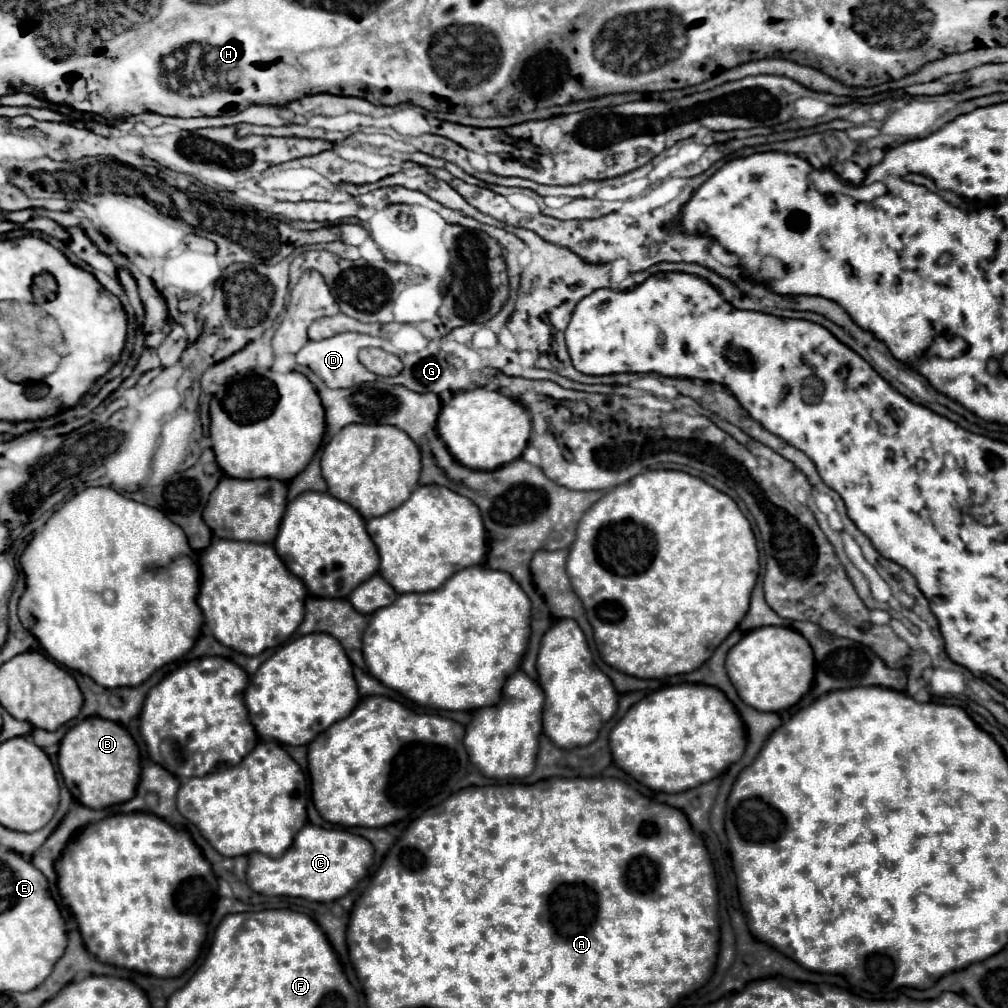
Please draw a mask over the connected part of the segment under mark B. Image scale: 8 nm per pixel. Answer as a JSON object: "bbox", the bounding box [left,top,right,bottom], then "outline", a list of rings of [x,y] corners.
{"bbox":[57,718,139,810],"outline":[[[87,718],[73,726],[61,740],[57,764],[63,774],[65,786],[83,806],[101,810],[113,804],[127,802],[135,796],[139,782],[139,750],[127,730],[111,720]]]}

